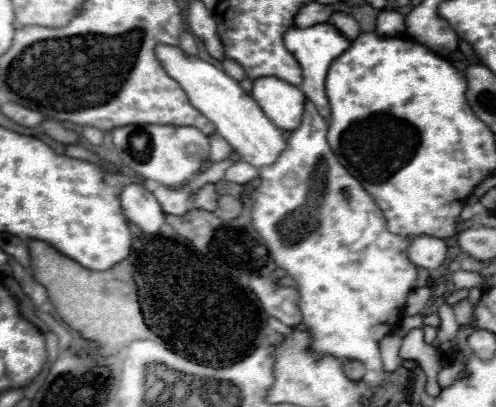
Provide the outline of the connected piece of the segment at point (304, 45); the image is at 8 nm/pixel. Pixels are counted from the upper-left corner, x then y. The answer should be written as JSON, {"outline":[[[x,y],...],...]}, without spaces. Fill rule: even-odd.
{"outline":[[[316,23],[312,27],[290,27],[286,33],[284,33],[284,45],[286,49],[296,57],[296,61],[300,63],[302,67],[302,85],[300,89],[306,93],[306,97],[316,105],[316,109],[320,111],[320,115],[324,119],[330,117],[330,105],[328,105],[328,97],[326,97],[326,91],[324,91],[324,81],[326,81],[326,73],[328,73],[328,67],[330,63],[340,57],[348,47],[350,47],[350,39],[344,37],[334,25],[330,23]]]}

